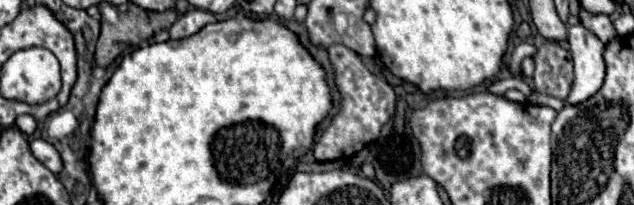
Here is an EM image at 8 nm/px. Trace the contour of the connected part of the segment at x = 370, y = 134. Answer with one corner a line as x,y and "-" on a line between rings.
332,45
328,49
328,55
336,73
334,81
342,101
340,101
340,111
332,117
330,125
322,131
320,139
312,147
316,161
336,161
336,159
354,157
368,143
380,137
382,127
392,119
396,107
394,89
386,83
386,79
374,77
352,49
344,45

